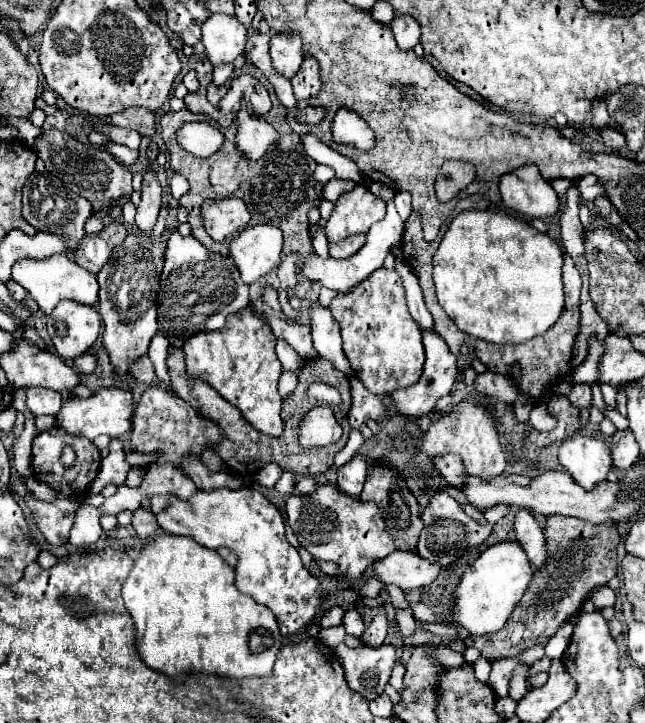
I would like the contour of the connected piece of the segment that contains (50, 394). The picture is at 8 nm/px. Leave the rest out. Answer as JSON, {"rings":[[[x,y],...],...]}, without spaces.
{"rings":[[[31,387],[25,391],[25,403],[33,415],[57,415],[61,409],[61,395],[45,387]]]}

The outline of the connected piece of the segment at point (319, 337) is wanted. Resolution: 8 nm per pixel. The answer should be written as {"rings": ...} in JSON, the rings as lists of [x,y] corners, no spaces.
{"rings":[[[311,301],[309,305],[309,325],[313,333],[313,345],[319,353],[319,357],[331,361],[335,369],[343,371],[345,375],[351,375],[349,361],[343,353],[341,347],[341,333],[339,333],[339,323],[333,319],[329,307],[323,307],[319,301]]]}

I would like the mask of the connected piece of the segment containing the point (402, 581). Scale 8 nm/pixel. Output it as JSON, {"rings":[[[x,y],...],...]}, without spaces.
{"rings":[[[393,551],[383,561],[373,563],[375,577],[379,581],[395,583],[405,591],[421,589],[431,585],[437,577],[441,567],[435,567],[435,563],[427,563],[427,559],[419,557],[411,551]]]}

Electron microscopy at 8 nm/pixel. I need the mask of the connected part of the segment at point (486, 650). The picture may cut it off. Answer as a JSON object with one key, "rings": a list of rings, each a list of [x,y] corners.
{"rings":[[[551,515],[547,517],[545,539],[551,561],[547,561],[543,571],[535,573],[527,593],[517,603],[505,627],[491,635],[465,639],[465,643],[477,647],[483,659],[487,661],[515,657],[537,643],[545,645],[549,641],[549,635],[553,635],[565,621],[569,621],[581,609],[583,601],[591,595],[593,589],[607,585],[607,581],[617,575],[617,547],[621,543],[621,537],[617,533],[615,523],[595,525],[563,515]]]}

